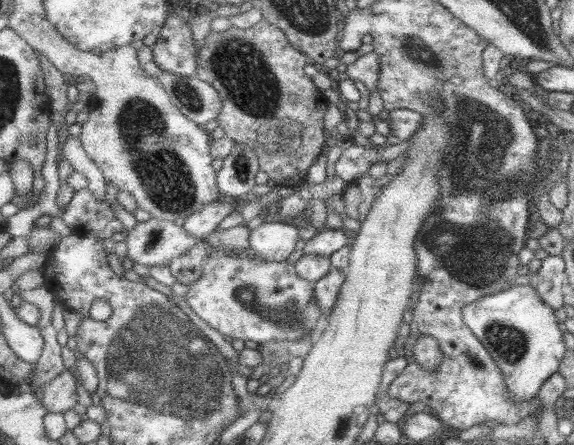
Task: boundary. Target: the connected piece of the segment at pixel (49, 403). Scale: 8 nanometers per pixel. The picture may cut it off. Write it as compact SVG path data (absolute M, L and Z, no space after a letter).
M64 369L42 388L41 405L47 413L64 413L77 404L76 378Z

